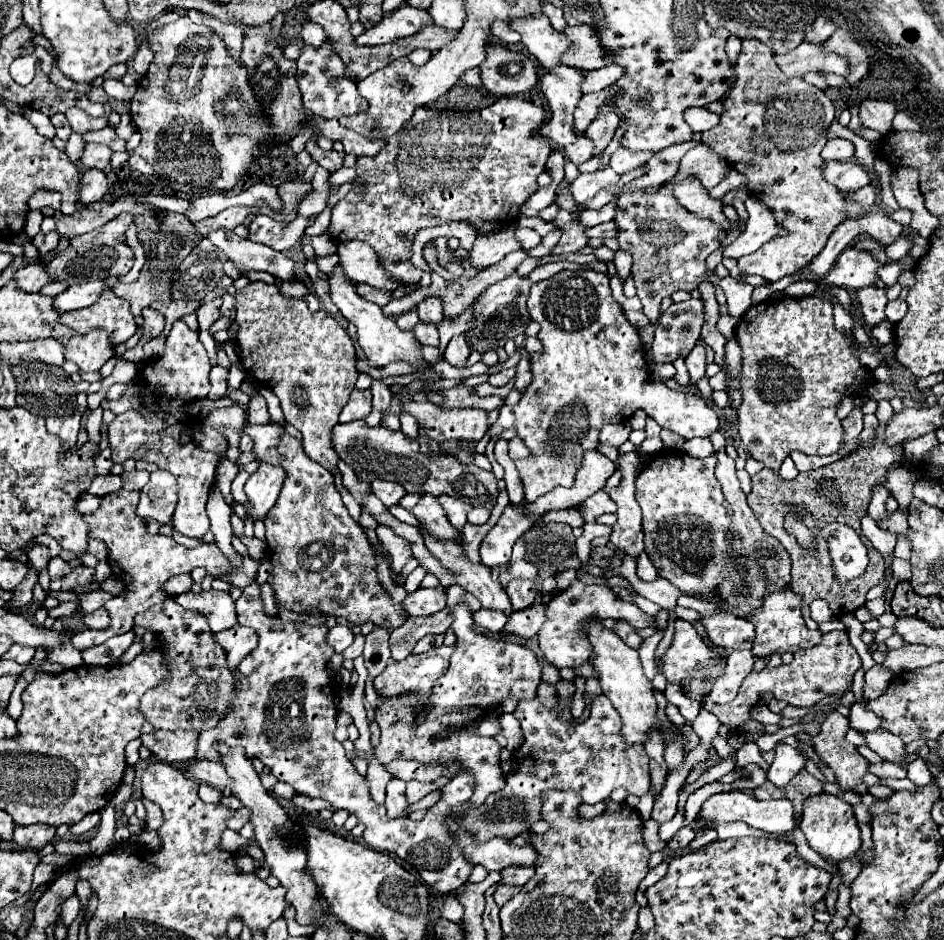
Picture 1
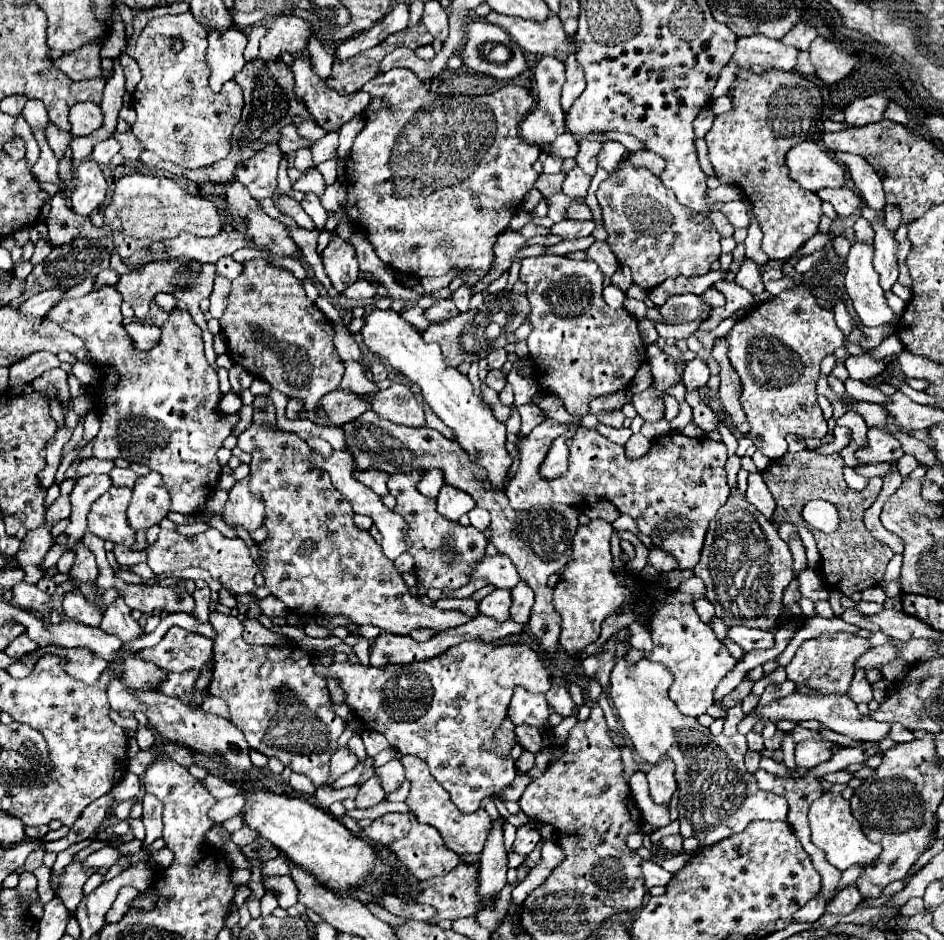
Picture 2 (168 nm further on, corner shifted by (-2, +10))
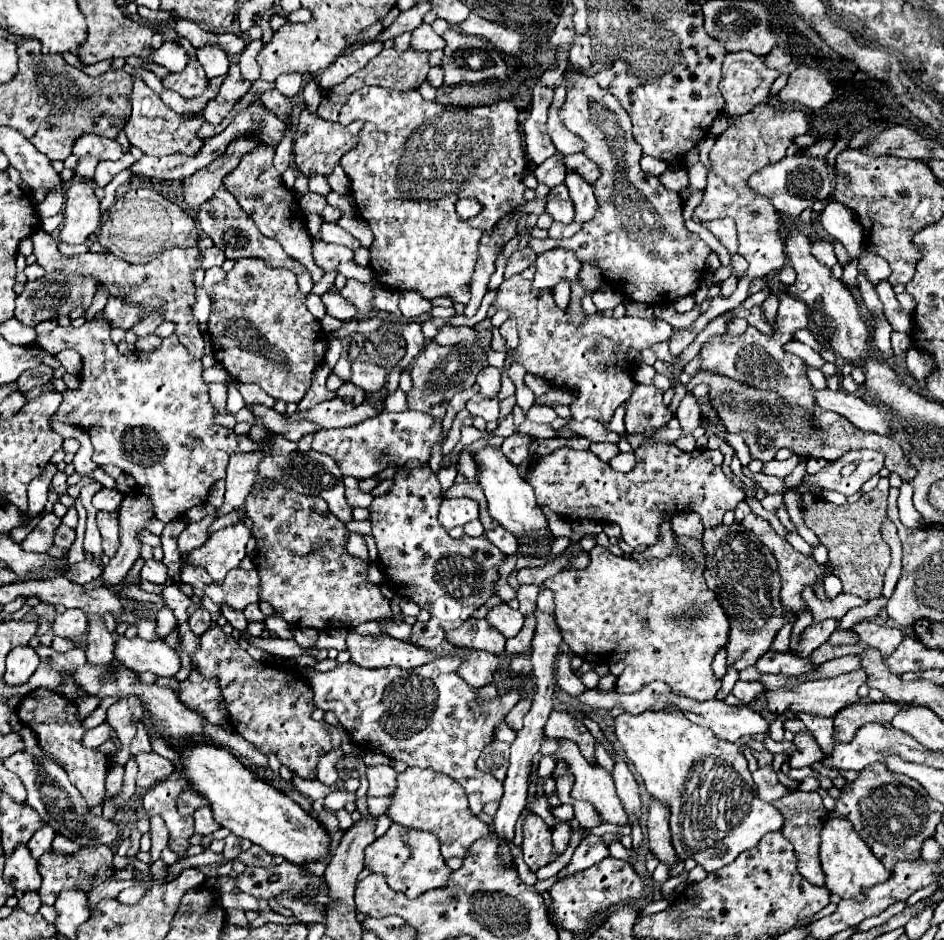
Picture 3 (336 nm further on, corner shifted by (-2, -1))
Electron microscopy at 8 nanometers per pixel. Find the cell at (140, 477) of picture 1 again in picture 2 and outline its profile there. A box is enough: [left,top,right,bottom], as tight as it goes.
[110,467,138,487]

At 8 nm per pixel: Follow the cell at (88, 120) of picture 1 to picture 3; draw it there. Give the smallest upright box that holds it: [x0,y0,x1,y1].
[74,134,122,160]

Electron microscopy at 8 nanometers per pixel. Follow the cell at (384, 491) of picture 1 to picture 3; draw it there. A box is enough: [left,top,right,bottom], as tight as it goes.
[344,478,372,508]

